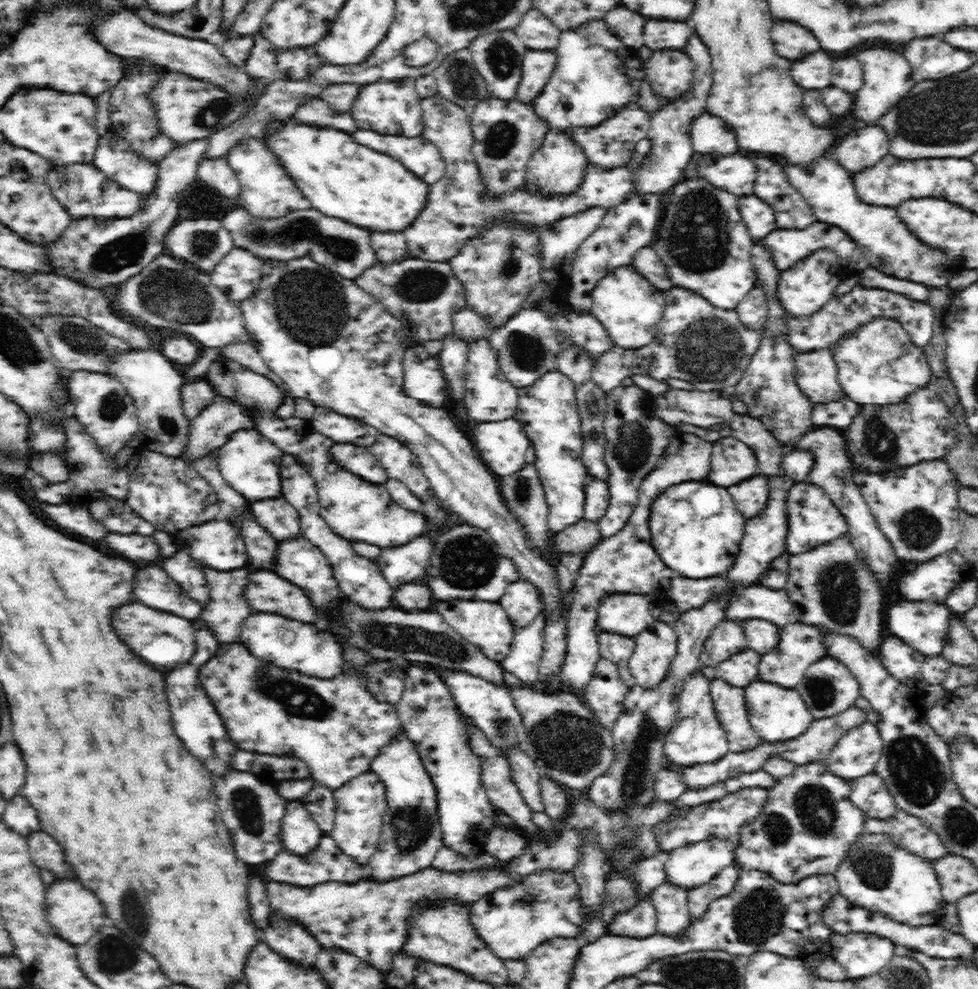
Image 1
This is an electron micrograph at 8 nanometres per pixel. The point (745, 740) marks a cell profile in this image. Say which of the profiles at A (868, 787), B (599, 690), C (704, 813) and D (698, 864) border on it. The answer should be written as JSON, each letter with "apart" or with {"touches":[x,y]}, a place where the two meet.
{"A":"apart","B":"apart","C":"apart","D":"apart"}

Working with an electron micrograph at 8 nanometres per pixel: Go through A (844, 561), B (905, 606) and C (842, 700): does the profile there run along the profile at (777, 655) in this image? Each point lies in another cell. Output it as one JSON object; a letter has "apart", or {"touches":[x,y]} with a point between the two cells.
{"A":{"touches":[807,624]},"B":"apart","C":{"touches":[807,667]}}

